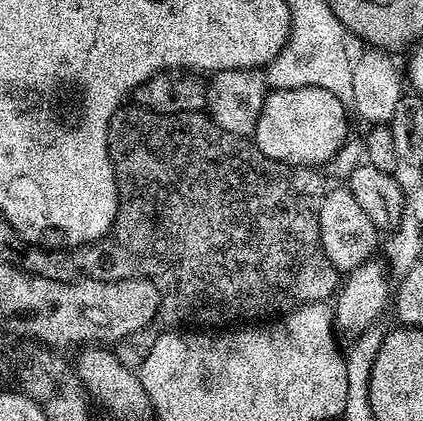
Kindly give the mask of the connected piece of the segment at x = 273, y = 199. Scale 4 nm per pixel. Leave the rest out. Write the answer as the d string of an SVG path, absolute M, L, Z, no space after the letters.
M123 106L112 114L108 126L108 150L110 162L114 169L114 179L118 181L118 213L112 222L109 233L92 244L79 246L73 250L51 251L46 256L38 256L32 264L26 258L21 260L21 267L31 269L38 276L47 276L53 280L69 280L79 278L92 280L150 280L160 294L157 323L166 330L174 330L179 326L234 326L239 322L258 322L263 318L278 318L287 312L303 308L305 304L326 302L335 295L340 284L340 274L328 262L324 254L324 246L320 242L320 202L324 195L322 180L314 168L296 168L289 164L279 164L270 160L249 139L234 136L214 123L209 115L202 112L185 112L184 114L160 114L147 108Z

